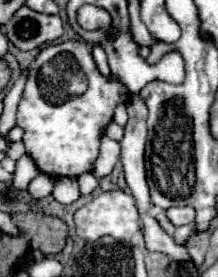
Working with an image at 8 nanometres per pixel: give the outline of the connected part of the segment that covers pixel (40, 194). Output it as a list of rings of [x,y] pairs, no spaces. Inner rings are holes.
[[[40,174],[40,176],[36,176],[36,178],[30,182],[30,186],[28,186],[30,196],[36,198],[36,200],[48,196],[48,194],[52,192],[54,180],[56,180],[56,178],[52,178],[52,176],[48,176],[48,174]]]

